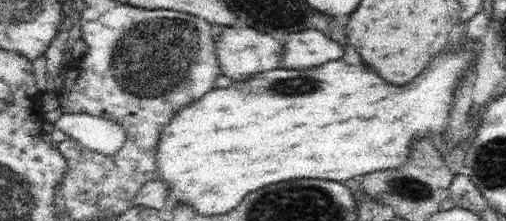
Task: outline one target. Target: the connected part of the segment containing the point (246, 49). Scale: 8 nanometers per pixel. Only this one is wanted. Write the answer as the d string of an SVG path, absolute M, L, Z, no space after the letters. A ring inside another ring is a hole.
M226 28L218 38L218 57L222 74L234 81L245 81L252 75L279 69L286 56L284 42L274 36L262 36L260 30L256 32L250 28Z

